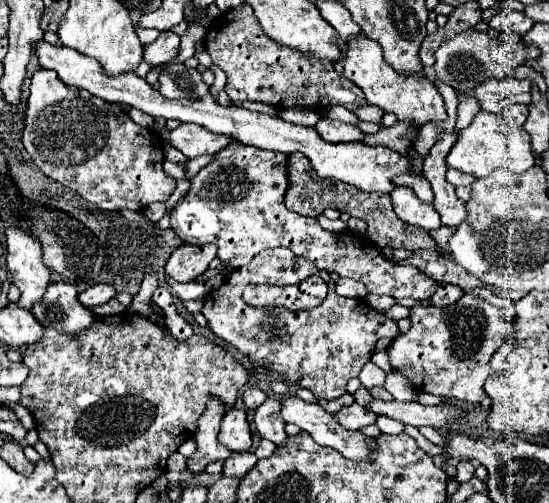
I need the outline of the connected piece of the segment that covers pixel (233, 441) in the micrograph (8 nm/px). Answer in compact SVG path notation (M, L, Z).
M230 409L222 419L218 441L230 451L248 451L252 447L252 433L246 421L246 411Z

